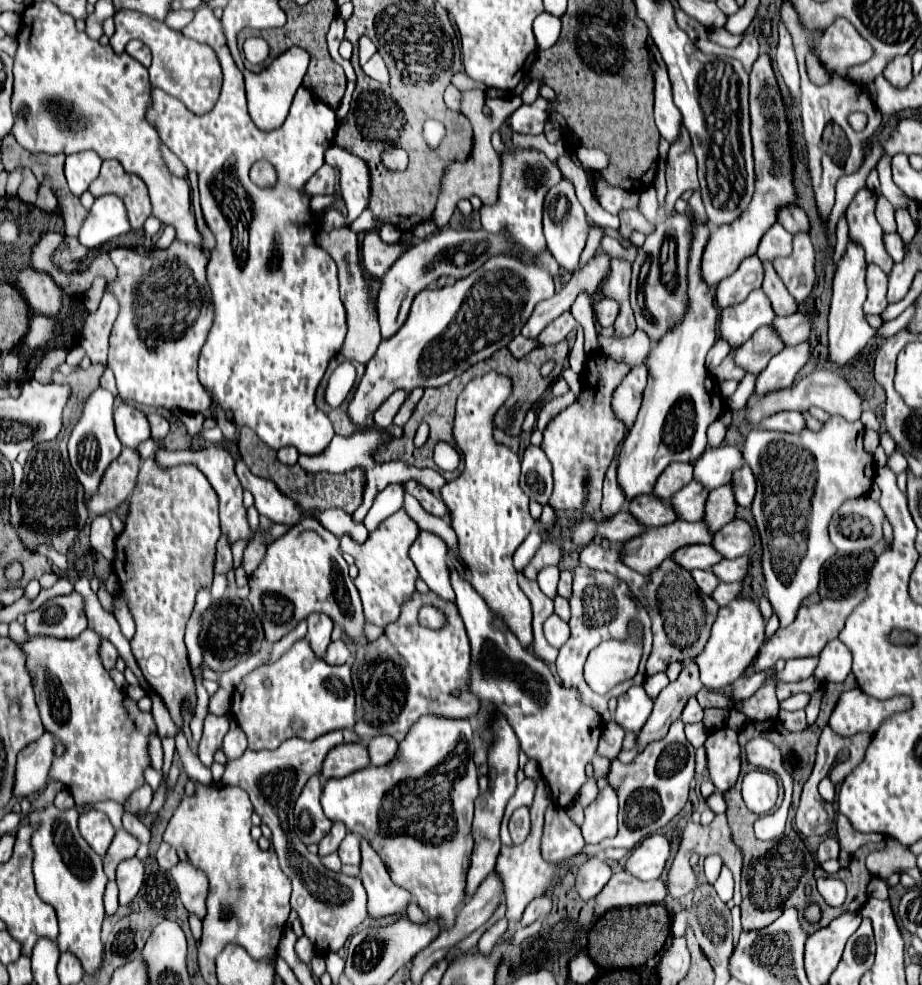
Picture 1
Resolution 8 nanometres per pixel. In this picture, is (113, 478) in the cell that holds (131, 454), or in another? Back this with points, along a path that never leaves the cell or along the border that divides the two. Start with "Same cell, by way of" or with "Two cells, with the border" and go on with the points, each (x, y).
Same cell, by way of (134, 471)

